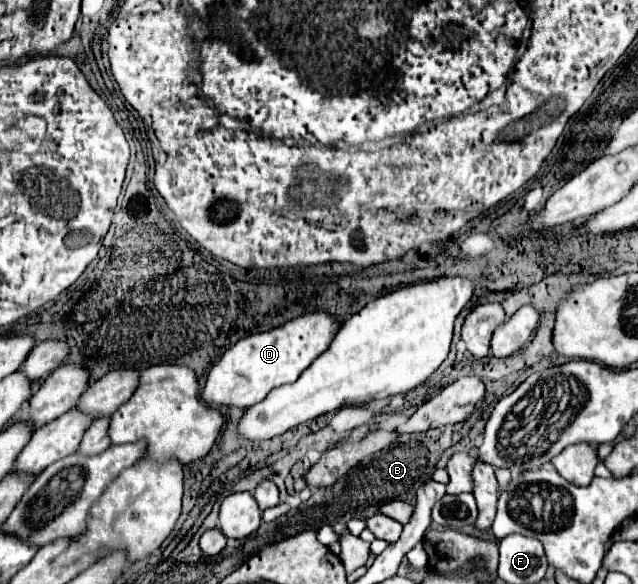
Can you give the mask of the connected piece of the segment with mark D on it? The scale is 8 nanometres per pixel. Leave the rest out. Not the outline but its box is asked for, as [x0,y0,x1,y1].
[202,312,334,408]

